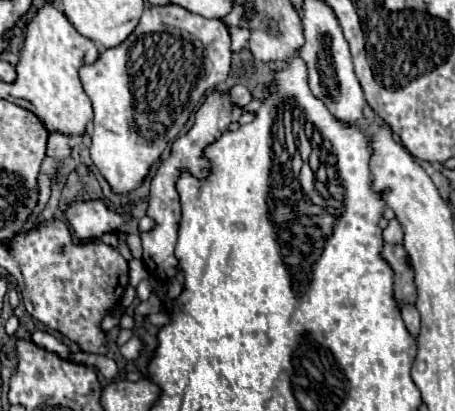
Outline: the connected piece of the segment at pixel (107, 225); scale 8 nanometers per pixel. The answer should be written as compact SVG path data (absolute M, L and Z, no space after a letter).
M100 201L72 203L66 211L66 217L78 239L98 239L104 233L116 231L126 221L124 215L110 211Z

